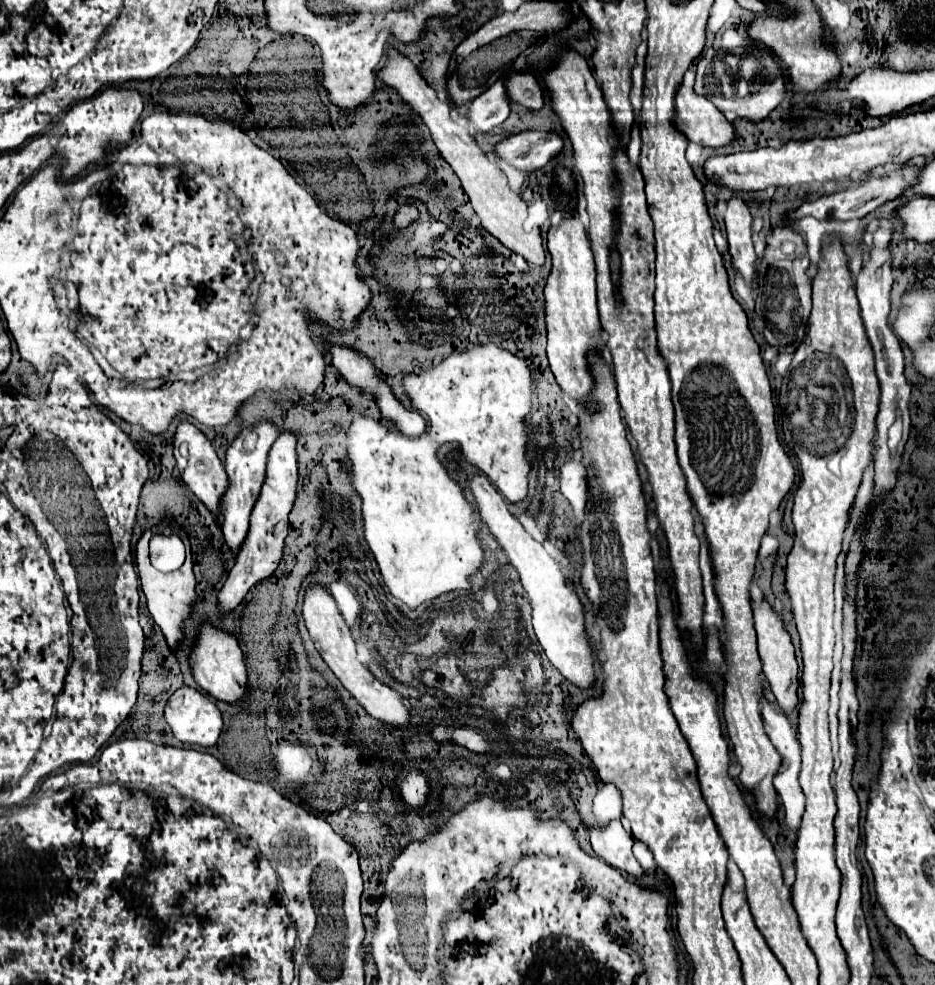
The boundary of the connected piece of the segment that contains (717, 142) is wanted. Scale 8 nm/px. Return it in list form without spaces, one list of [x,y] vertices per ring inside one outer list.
[[[681,86],[679,98],[675,100],[675,112],[677,112],[675,114],[675,124],[687,134],[689,142],[717,148],[717,146],[727,146],[727,144],[731,144],[737,138],[735,126],[723,116],[723,112],[719,112],[717,106],[711,104],[707,98],[697,96],[691,88]]]

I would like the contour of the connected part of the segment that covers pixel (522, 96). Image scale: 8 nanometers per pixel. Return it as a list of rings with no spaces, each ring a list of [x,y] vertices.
[[[511,70],[511,74],[507,74],[505,78],[507,78],[505,90],[507,90],[507,98],[511,102],[517,102],[531,110],[539,110],[543,106],[545,94],[537,82],[537,76],[529,74],[529,72]]]

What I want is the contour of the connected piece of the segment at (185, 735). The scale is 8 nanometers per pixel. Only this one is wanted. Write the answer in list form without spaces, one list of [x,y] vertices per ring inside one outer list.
[[[181,686],[171,694],[165,706],[165,720],[177,740],[201,746],[213,746],[223,728],[219,708],[189,686]]]

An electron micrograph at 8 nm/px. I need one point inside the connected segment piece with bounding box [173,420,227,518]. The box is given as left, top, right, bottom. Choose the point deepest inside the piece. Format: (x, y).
(201, 470)

